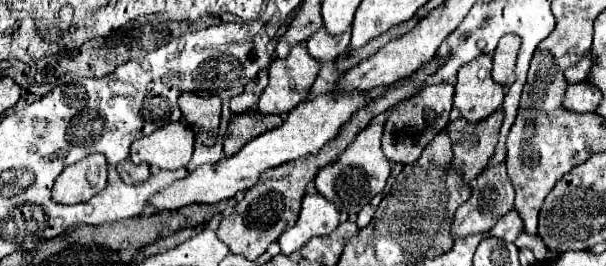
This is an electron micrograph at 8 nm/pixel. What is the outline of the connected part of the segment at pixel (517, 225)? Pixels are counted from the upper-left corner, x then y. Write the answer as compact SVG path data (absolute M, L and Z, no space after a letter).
M516 210L502 216L496 222L496 226L490 230L492 236L502 236L502 238L508 238L508 240L516 240L522 232L524 232L524 222L522 222L522 218Z

